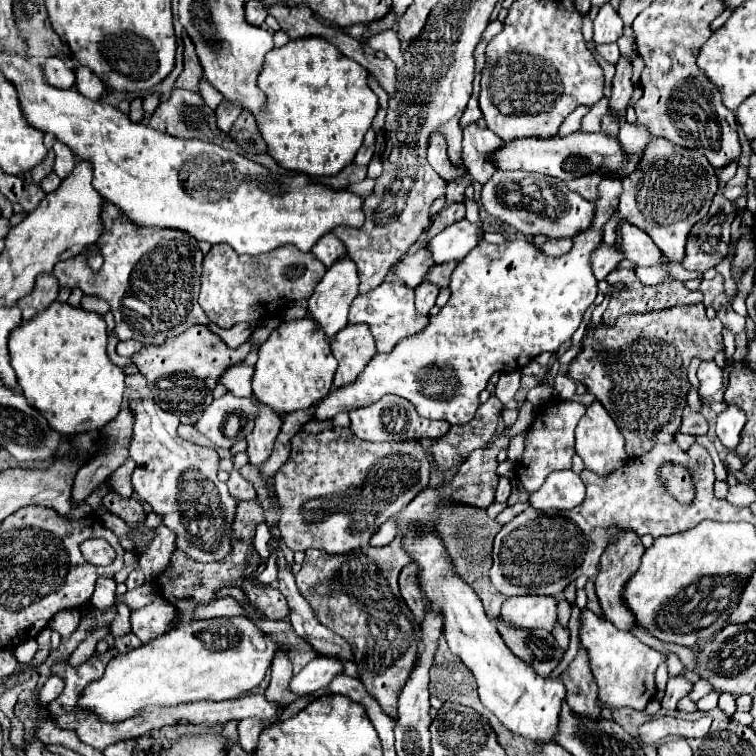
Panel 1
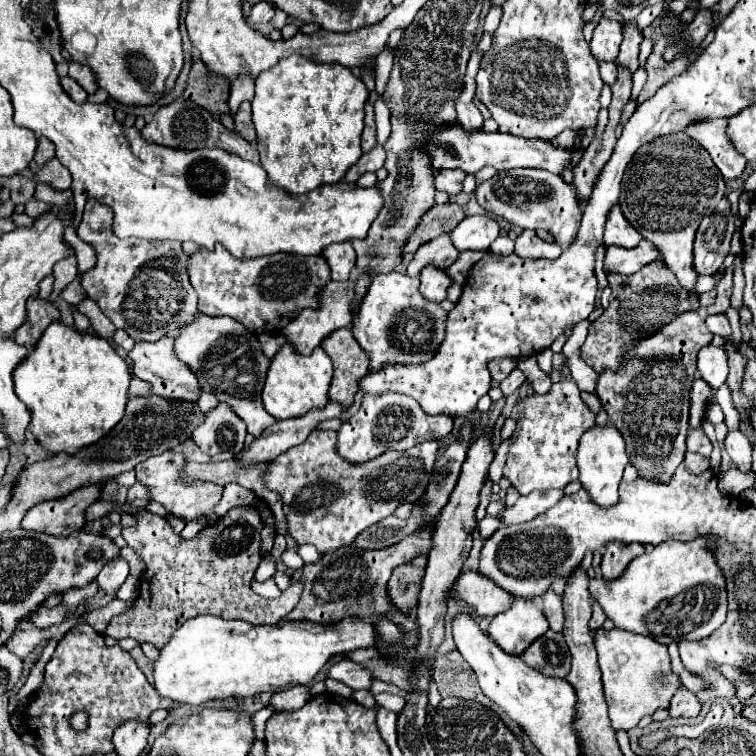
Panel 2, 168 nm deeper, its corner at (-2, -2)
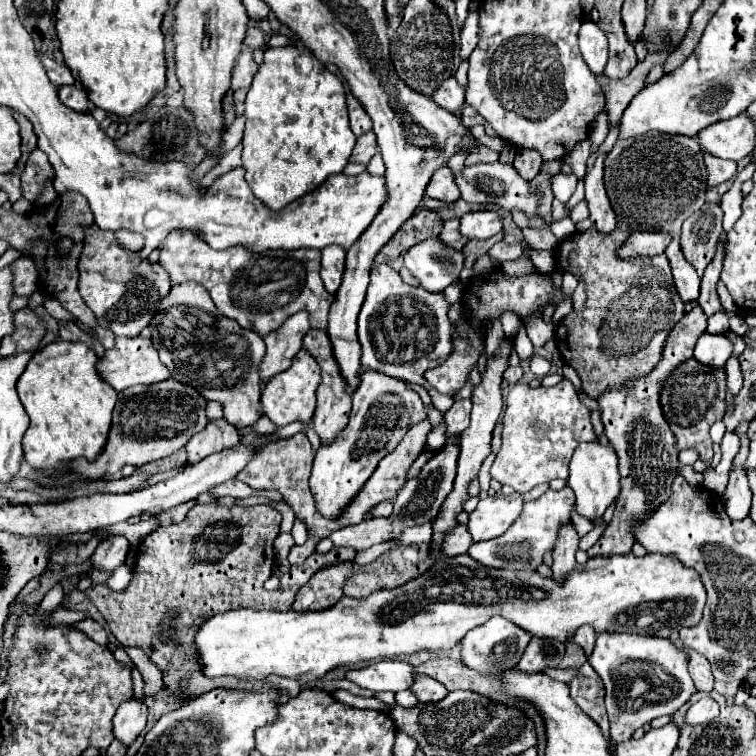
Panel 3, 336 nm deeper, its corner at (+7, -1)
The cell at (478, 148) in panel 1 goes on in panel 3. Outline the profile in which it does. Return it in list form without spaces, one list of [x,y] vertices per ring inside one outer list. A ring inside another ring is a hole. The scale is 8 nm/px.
[[[454,76],[450,80],[444,80],[440,90],[434,92],[434,102],[438,106],[446,108],[448,112],[456,114],[464,106],[464,88],[462,88],[462,84],[458,84],[458,80]]]

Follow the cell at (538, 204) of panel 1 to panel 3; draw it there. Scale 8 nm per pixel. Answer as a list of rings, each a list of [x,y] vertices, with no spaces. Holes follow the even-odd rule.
[[[492,162],[492,164],[476,164],[470,168],[464,168],[462,174],[456,174],[456,184],[462,192],[462,198],[466,202],[476,202],[476,204],[494,204],[500,206],[508,212],[520,210],[528,218],[538,216],[538,208],[542,204],[542,192],[540,188],[532,190],[532,182],[524,180],[520,172],[512,164],[502,164],[502,162]]]

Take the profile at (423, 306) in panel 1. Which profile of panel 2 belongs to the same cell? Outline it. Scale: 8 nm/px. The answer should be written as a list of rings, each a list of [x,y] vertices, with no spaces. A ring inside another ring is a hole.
[[[427,265],[421,271],[421,291],[431,301],[443,301],[447,297],[447,289],[451,283],[453,281],[445,269],[439,269],[435,265]]]

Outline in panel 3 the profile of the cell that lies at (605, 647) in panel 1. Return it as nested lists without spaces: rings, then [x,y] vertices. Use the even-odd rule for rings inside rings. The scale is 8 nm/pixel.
[[[626,632],[598,634],[588,664],[604,682],[610,736],[616,744],[628,740],[634,730],[654,718],[672,716],[696,692],[688,674],[688,656],[664,638]]]

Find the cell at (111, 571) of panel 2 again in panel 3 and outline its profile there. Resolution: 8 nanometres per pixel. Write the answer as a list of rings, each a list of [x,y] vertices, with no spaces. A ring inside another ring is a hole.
[[[114,536],[110,540],[100,542],[96,552],[90,558],[92,568],[102,570],[106,574],[112,574],[118,566],[124,564],[128,548],[130,548],[130,544],[128,544],[128,540],[124,536]]]

